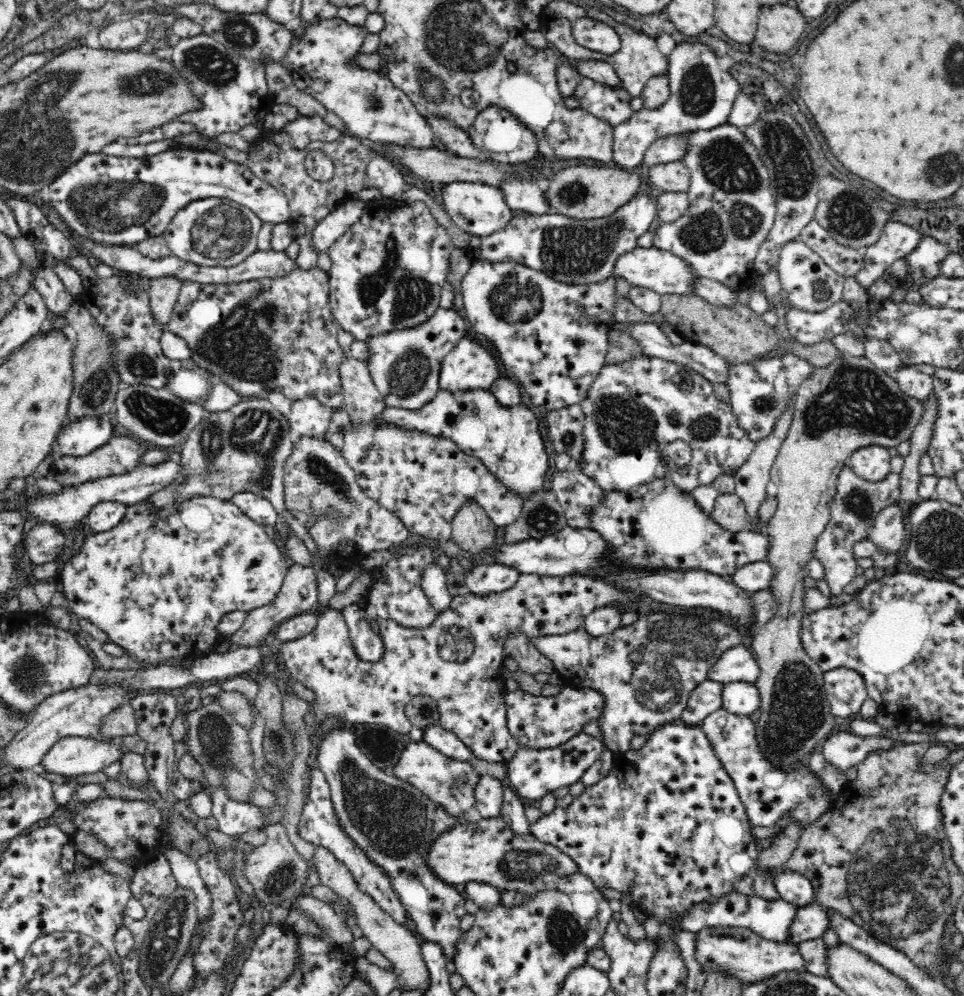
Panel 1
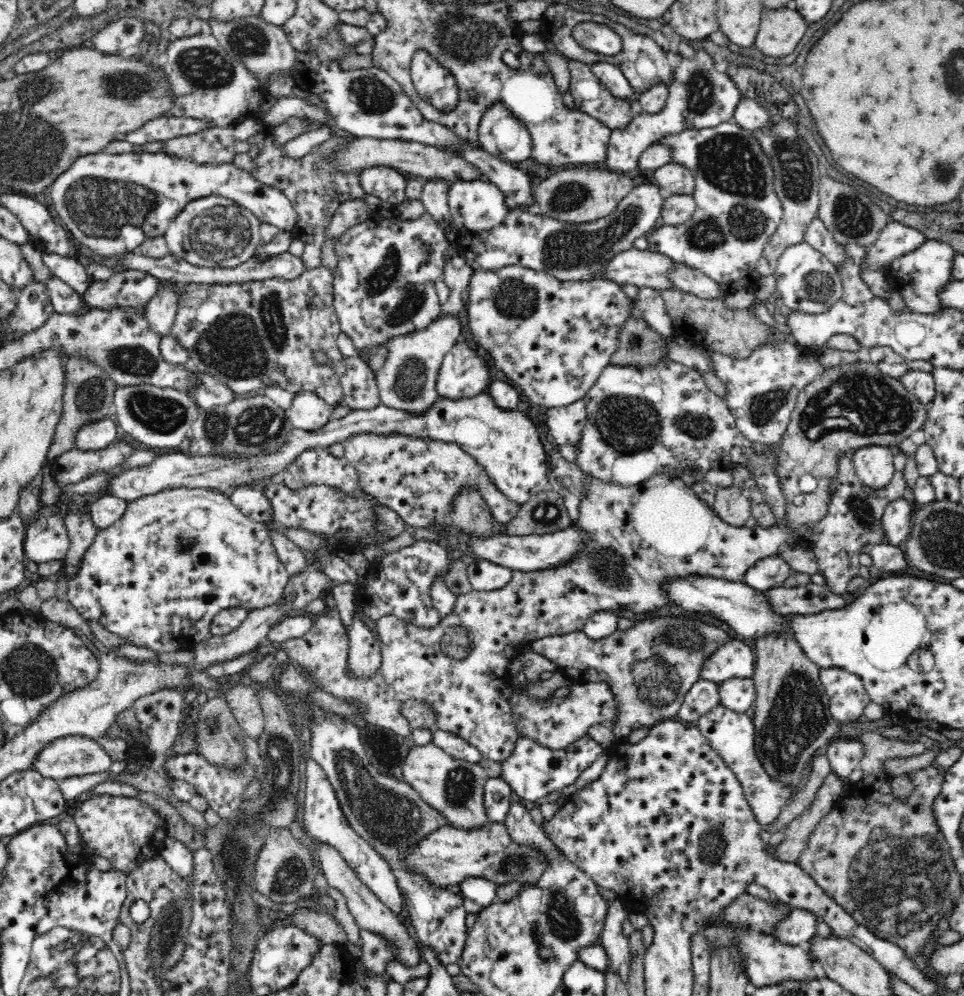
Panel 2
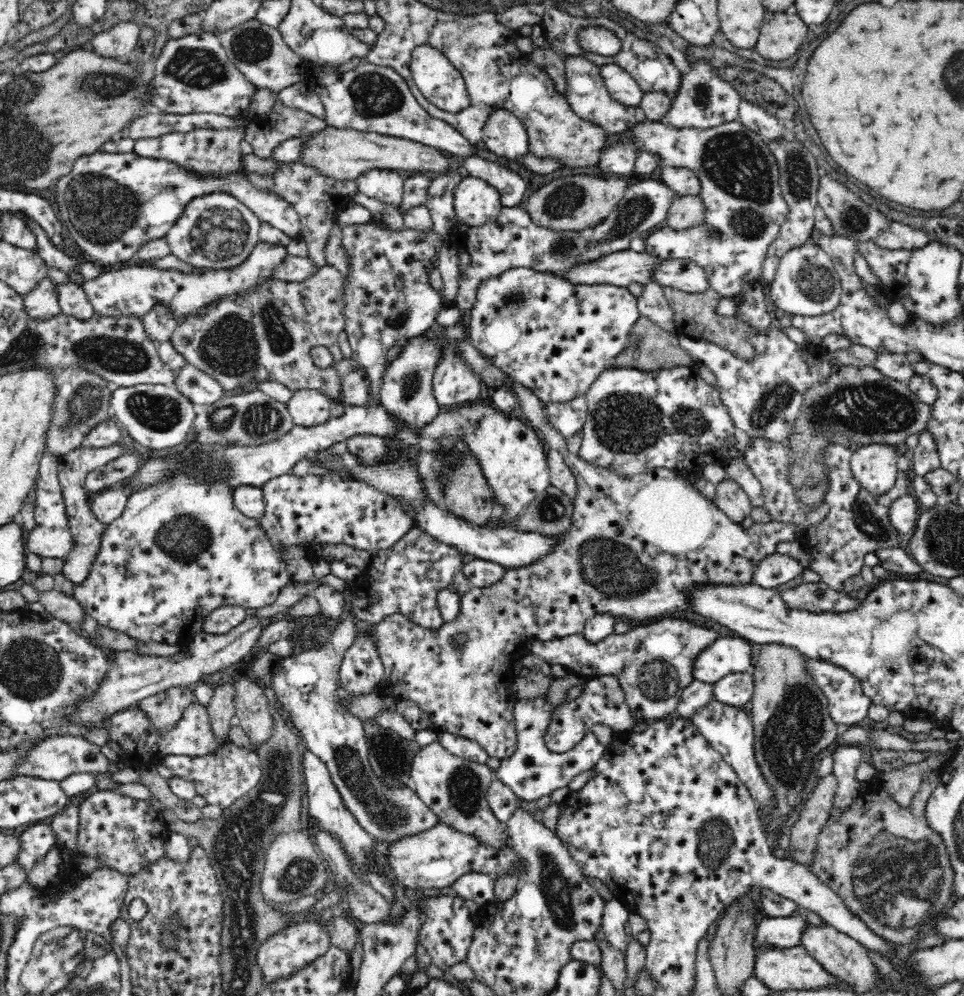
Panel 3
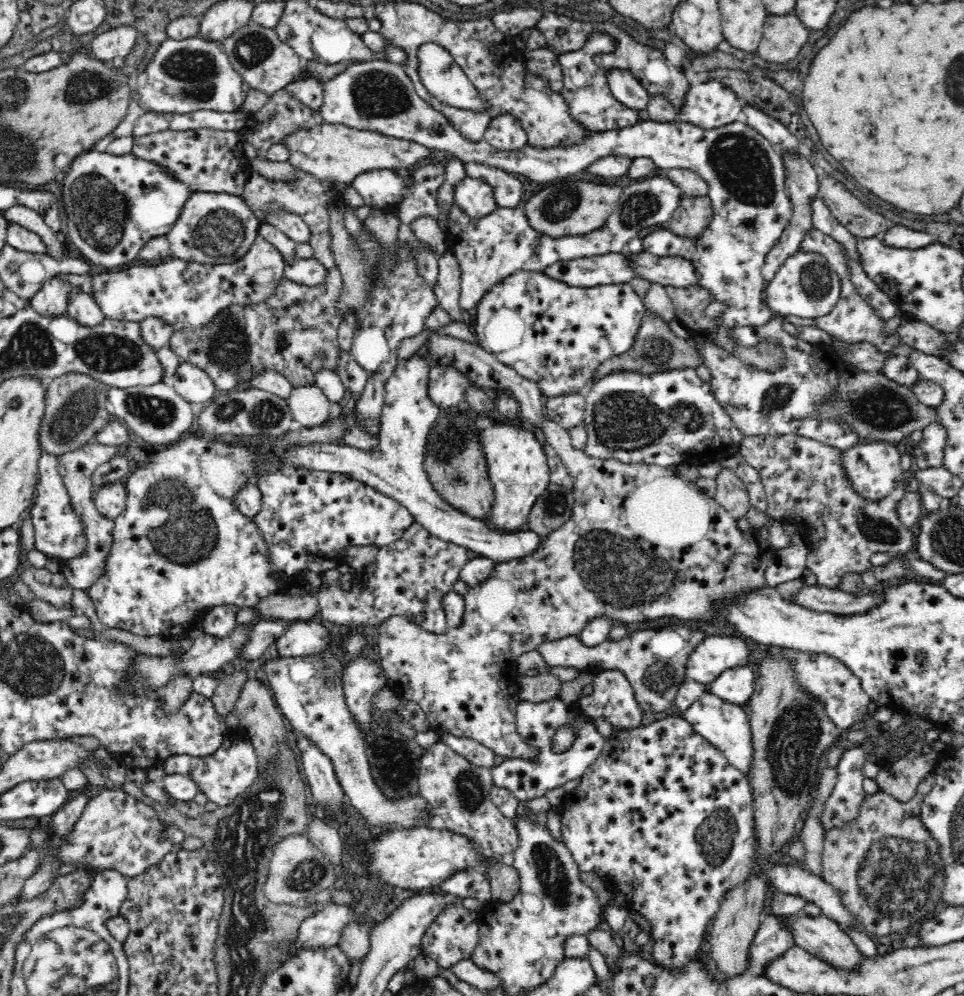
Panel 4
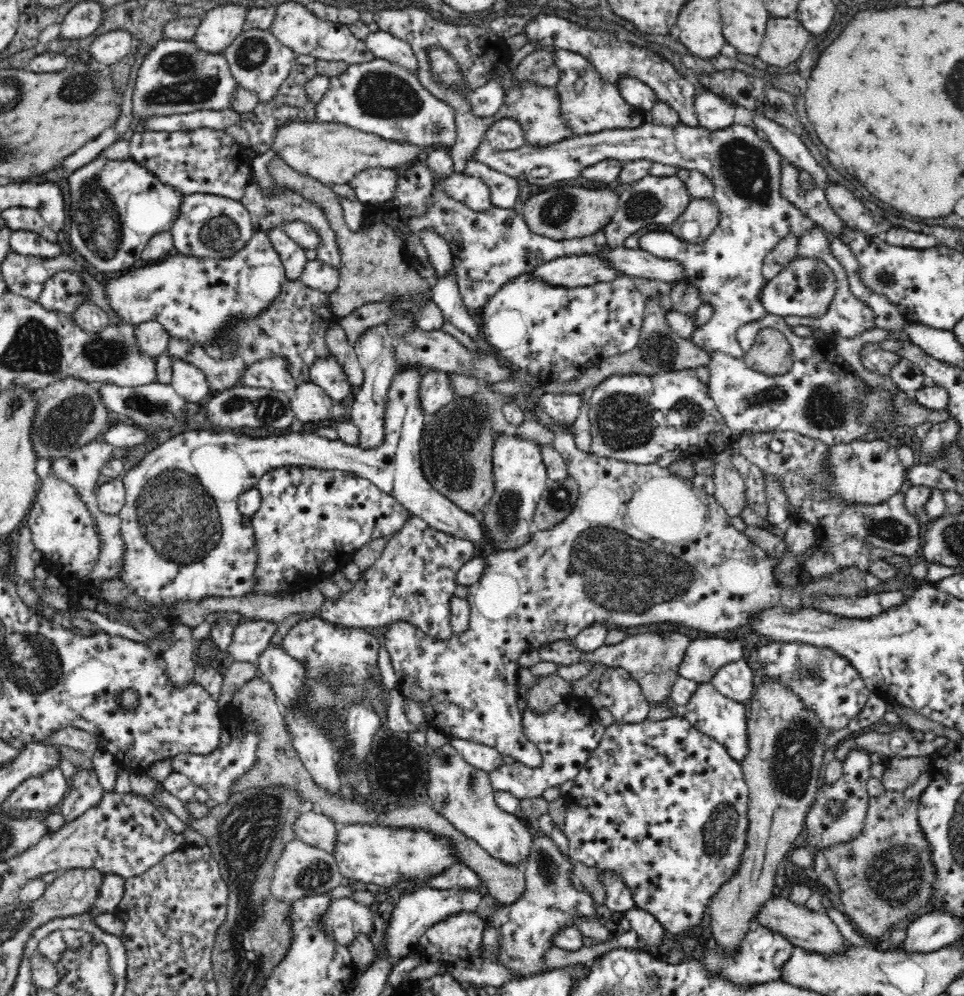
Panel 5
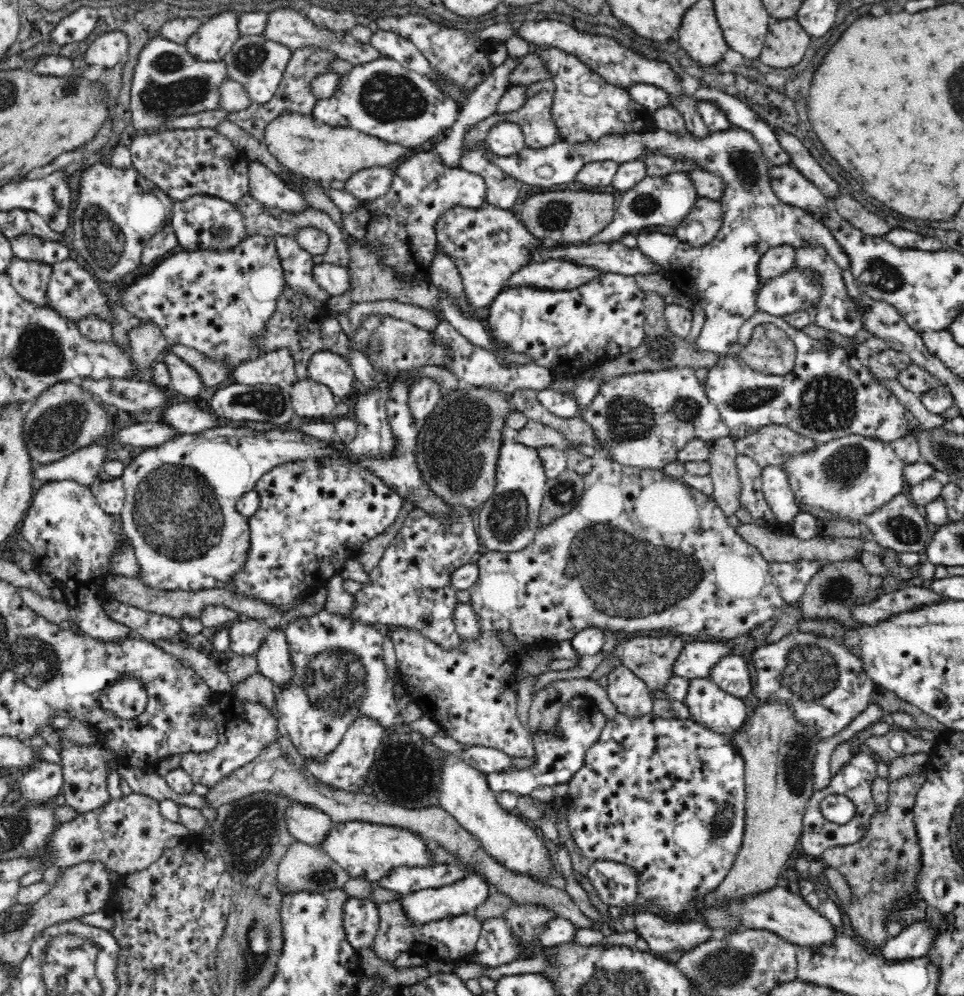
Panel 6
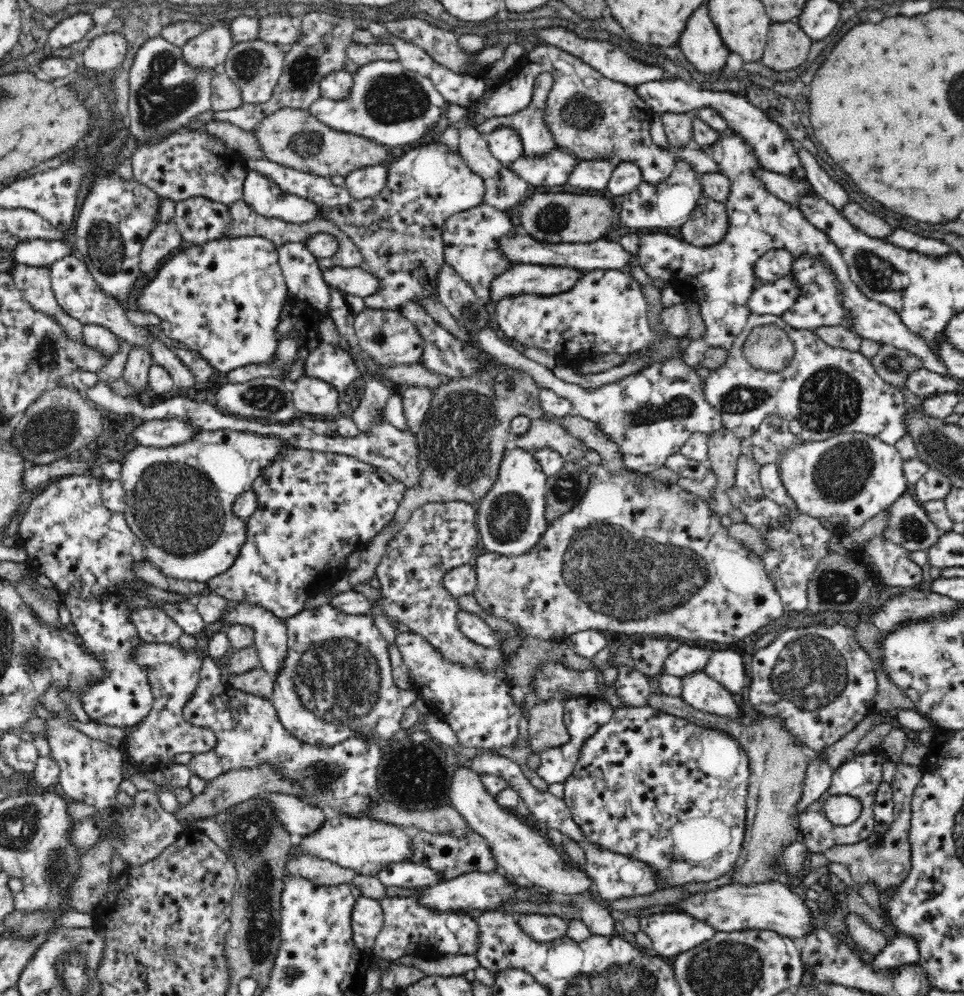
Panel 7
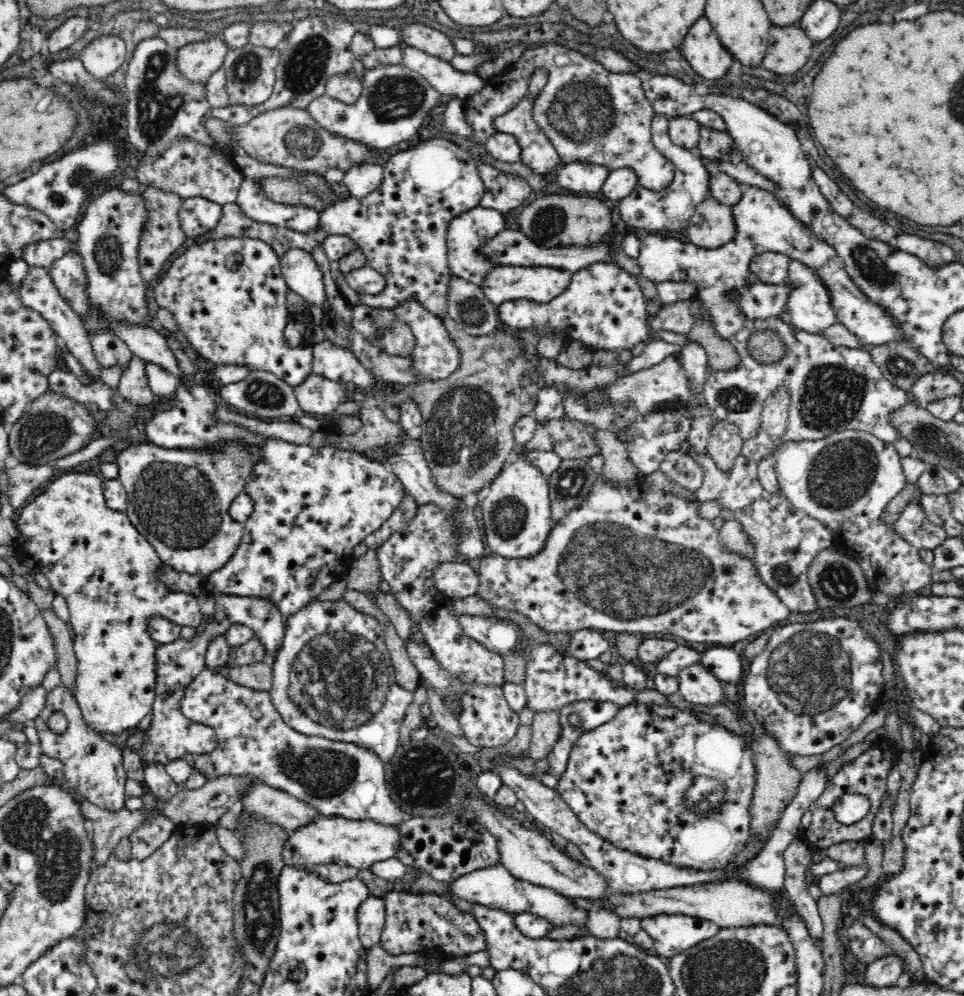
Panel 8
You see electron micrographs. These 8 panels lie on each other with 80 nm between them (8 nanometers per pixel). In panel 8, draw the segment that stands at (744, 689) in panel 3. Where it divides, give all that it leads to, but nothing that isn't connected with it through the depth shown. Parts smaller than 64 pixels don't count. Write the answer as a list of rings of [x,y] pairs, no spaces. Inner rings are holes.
[[[708,645],[701,657],[702,665],[718,681],[736,686],[742,681],[745,663],[734,647]]]

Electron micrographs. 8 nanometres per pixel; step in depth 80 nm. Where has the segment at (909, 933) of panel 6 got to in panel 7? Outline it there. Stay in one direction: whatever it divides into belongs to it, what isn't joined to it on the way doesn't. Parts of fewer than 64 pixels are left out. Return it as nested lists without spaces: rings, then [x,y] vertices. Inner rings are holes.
[[[897,933],[889,938],[888,944],[873,959],[877,970],[894,970],[904,964],[919,962],[920,951],[917,938],[909,934]]]

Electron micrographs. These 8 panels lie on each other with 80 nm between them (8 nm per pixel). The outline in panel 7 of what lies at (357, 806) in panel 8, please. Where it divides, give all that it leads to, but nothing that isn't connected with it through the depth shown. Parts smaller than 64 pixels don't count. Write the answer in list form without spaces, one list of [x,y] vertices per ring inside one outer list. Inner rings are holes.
[[[210,656],[203,658],[200,679],[194,696],[184,705],[183,715],[194,725],[214,730],[217,742],[208,752],[192,754],[186,764],[192,775],[209,783],[230,770],[250,768],[260,762],[273,762],[273,766],[281,768],[283,776],[297,780],[301,788],[311,794],[308,802],[328,815],[344,813],[349,817],[365,817],[366,806],[380,798],[376,777],[382,749],[377,738],[354,734],[342,744],[334,745],[334,748],[320,750],[318,745],[306,745],[293,737],[280,722],[271,701],[224,684],[220,668]]]

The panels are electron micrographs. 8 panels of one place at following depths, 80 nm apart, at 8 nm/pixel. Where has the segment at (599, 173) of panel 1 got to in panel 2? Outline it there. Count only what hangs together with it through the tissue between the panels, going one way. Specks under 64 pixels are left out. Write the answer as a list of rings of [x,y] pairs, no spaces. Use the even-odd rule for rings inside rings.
[[[571,167],[546,177],[538,186],[534,186],[534,201],[536,201],[534,211],[570,224],[593,222],[618,209],[618,204],[634,190],[634,187],[636,187],[634,181],[624,172]]]

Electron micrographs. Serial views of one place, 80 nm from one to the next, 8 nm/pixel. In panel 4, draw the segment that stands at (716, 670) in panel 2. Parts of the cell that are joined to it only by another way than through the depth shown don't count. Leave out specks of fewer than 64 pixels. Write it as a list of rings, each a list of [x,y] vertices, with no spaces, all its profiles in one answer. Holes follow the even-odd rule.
[[[709,635],[689,656],[686,678],[708,686],[726,670],[748,667],[748,656],[744,638]]]

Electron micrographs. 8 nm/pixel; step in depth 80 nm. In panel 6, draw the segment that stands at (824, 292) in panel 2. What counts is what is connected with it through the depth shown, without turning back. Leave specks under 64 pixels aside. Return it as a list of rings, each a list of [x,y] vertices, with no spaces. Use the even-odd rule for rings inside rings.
[[[794,266],[768,280],[757,292],[759,310],[772,316],[786,316],[818,306],[823,295],[821,274]]]

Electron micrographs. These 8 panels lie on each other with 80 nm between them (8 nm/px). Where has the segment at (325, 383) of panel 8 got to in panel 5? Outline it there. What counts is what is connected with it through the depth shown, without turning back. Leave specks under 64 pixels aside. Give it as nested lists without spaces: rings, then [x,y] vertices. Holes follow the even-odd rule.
[[[312,381],[297,385],[293,391],[287,392],[292,412],[302,423],[312,423],[330,418],[330,408],[333,400],[324,392],[324,389],[314,384]]]

